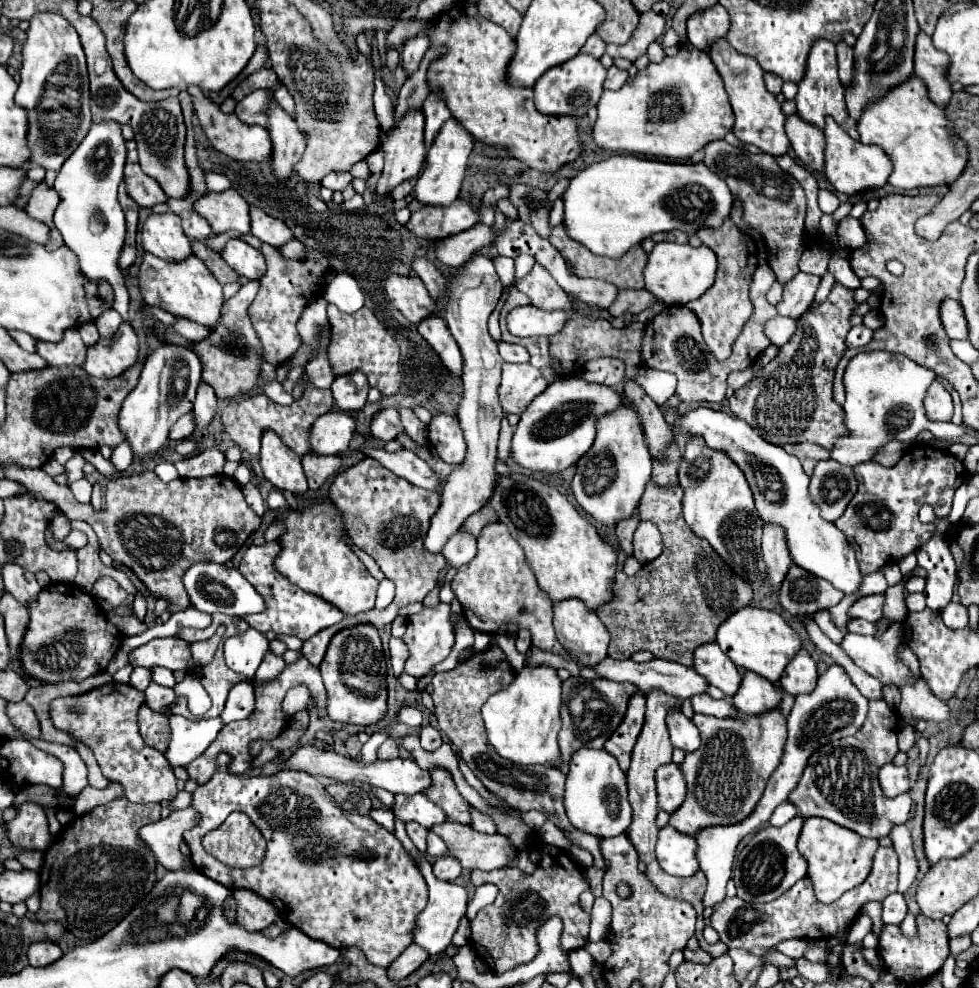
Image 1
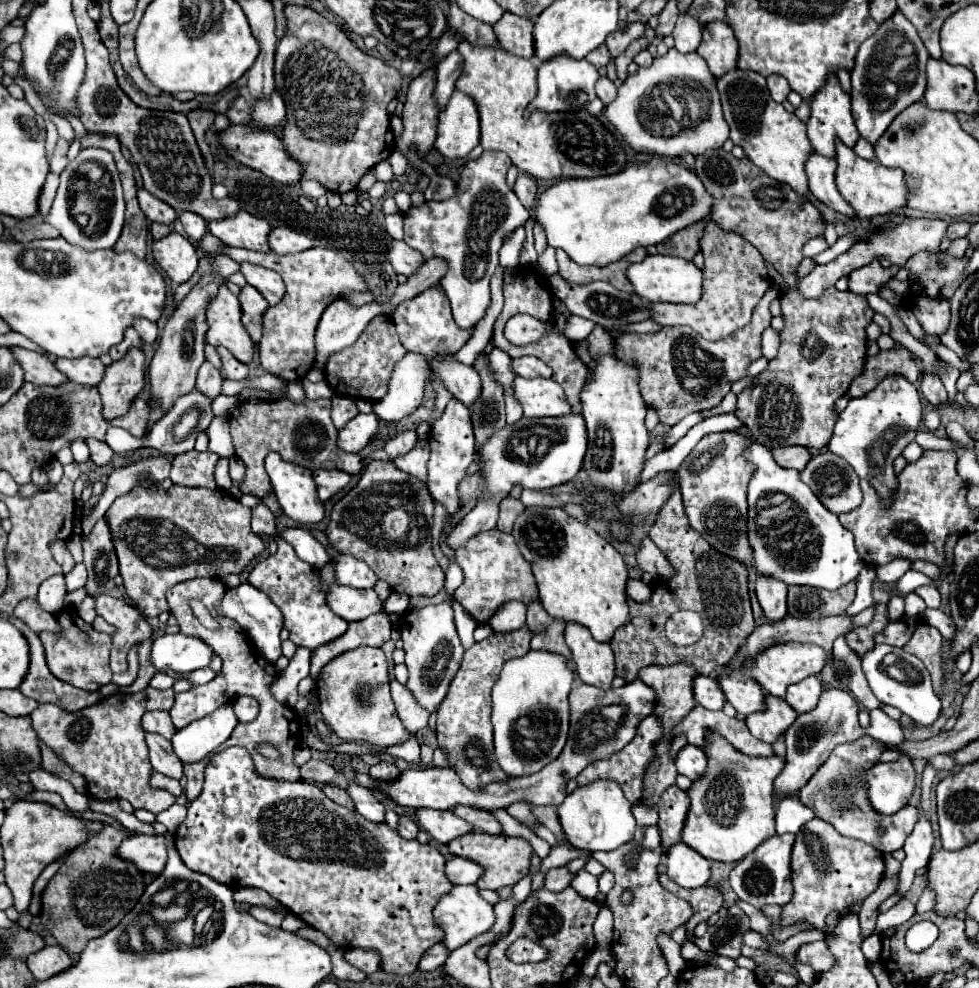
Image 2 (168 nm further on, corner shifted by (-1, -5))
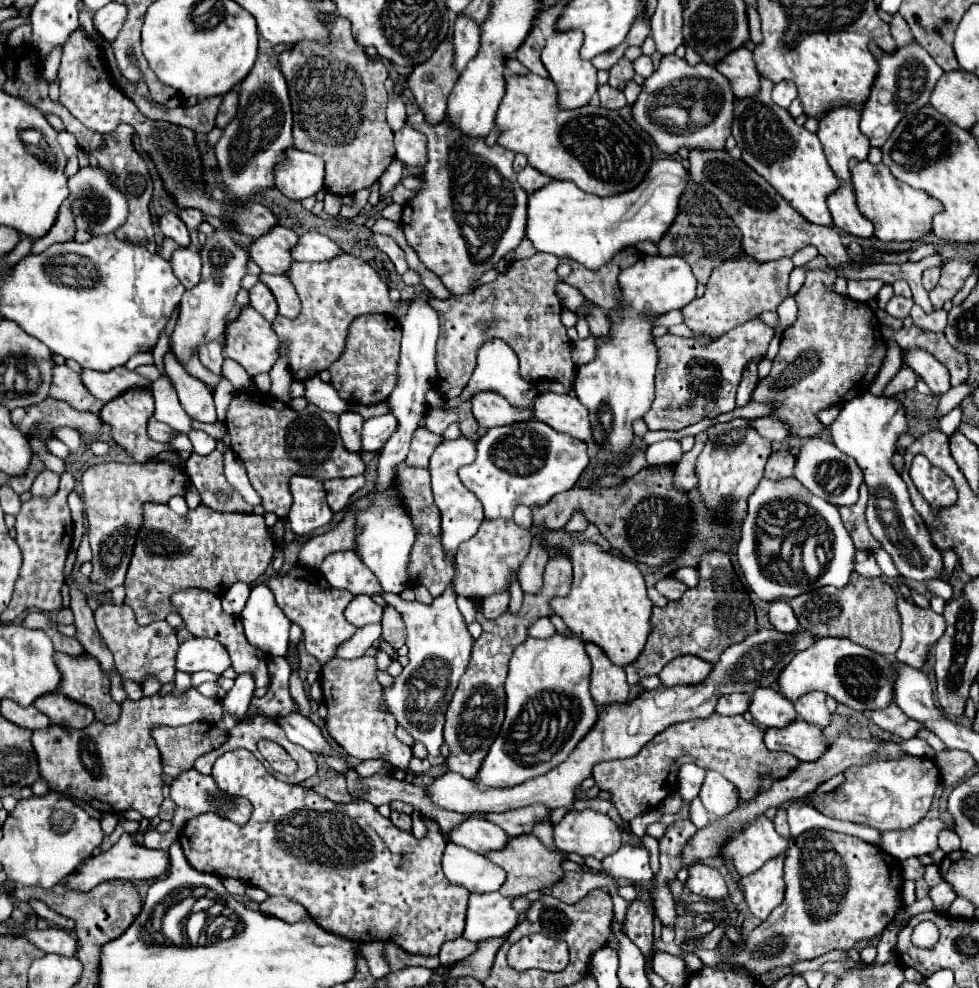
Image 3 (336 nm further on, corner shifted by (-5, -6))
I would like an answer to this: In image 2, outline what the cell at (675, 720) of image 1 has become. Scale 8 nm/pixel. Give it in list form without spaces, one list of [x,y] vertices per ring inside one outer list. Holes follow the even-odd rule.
[[[685,746],[679,752],[675,764],[677,764],[679,774],[683,774],[683,776],[687,776],[691,780],[703,778],[705,770],[707,770],[707,758],[697,746]]]

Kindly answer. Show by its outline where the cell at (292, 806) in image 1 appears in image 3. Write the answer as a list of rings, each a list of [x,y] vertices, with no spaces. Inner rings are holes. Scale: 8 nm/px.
[[[247,749],[223,753],[215,761],[211,777],[223,793],[231,797],[247,797],[253,805],[253,813],[243,827],[229,823],[229,819],[223,819],[219,813],[203,813],[187,821],[179,835],[179,843],[191,867],[203,873],[239,879],[245,885],[261,887],[269,895],[293,899],[309,911],[319,927],[355,943],[385,941],[399,945],[411,955],[429,957],[437,955],[445,941],[463,933],[469,891],[449,883],[441,871],[445,839],[435,821],[423,817],[429,833],[425,839],[415,839],[413,833],[407,833],[395,827],[391,819],[381,817],[371,803],[333,803],[327,797],[317,795],[313,789],[275,779]]]

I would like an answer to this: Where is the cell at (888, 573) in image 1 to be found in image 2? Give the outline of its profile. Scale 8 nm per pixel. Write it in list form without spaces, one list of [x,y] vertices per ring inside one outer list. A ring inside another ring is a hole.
[[[909,570],[909,572],[895,584],[895,592],[901,594],[901,596],[905,596],[905,594],[917,590],[919,586],[935,586],[935,584],[933,584],[933,580],[927,578],[925,574],[915,572],[915,570]]]

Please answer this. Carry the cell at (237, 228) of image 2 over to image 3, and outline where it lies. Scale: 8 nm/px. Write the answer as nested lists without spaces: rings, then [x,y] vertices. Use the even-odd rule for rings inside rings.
[[[275,225],[269,233],[261,235],[259,239],[253,239],[251,245],[247,245],[247,253],[261,267],[263,273],[285,275],[293,261],[289,251],[295,243],[297,235],[293,229]]]

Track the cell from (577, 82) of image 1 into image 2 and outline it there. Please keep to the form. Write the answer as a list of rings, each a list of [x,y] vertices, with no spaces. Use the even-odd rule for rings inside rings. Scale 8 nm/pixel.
[[[559,54],[557,58],[545,60],[539,66],[539,92],[531,102],[531,108],[541,112],[567,112],[567,110],[583,110],[591,100],[595,100],[595,82],[599,80],[597,68],[593,68],[587,60],[573,60],[567,54]]]

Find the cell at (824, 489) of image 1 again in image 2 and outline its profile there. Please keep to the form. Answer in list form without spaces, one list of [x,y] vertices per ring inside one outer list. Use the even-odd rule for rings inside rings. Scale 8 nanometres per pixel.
[[[833,452],[815,454],[799,472],[799,476],[835,514],[849,512],[861,502],[859,478],[855,470]]]

